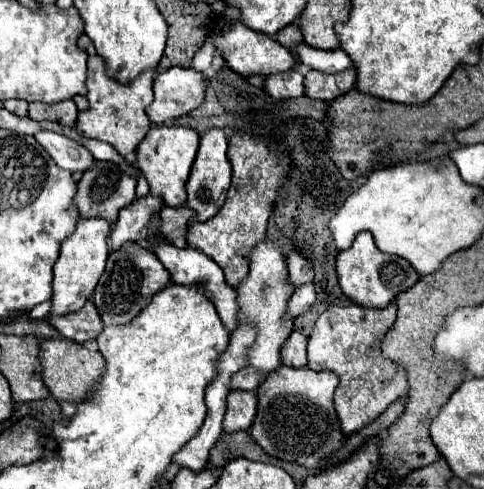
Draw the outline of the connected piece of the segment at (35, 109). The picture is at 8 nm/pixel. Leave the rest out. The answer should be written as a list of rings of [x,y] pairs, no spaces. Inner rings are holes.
[[[64,100],[64,102],[56,102],[56,104],[32,102],[28,108],[28,118],[58,122],[68,128],[72,128],[76,124],[76,116],[78,116],[78,110],[72,100]]]

